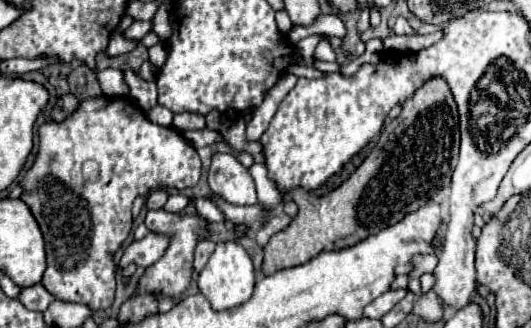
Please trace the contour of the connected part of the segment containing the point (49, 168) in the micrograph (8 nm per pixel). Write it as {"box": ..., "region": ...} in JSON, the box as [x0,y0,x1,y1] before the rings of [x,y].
{"box":[21,96,201,310],"region":[[[97,96],[79,102],[73,114],[63,122],[45,122],[39,126],[39,152],[35,164],[27,170],[21,186],[21,200],[35,216],[47,250],[47,270],[43,286],[63,302],[79,302],[91,310],[109,308],[115,296],[113,254],[131,232],[131,206],[137,196],[147,196],[157,188],[185,190],[199,182],[201,160],[185,136],[169,126],[153,124],[147,114],[129,96]]]}

